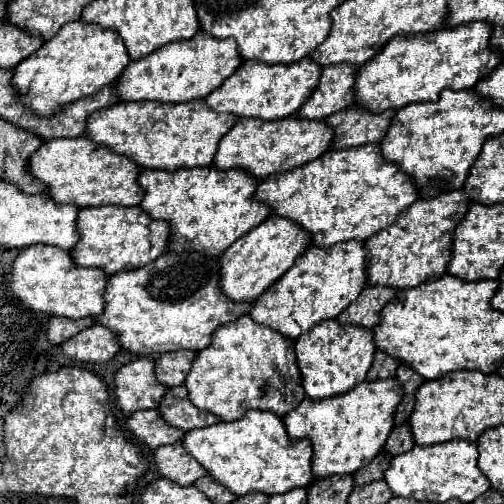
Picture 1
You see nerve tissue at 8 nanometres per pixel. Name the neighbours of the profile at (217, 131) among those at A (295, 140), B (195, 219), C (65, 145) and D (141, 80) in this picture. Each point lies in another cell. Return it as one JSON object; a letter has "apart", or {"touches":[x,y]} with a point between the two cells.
{"A":{"touches":[221,139]},"B":{"touches":[177,168]},"C":{"touches":[113,151]},"D":{"touches":[162,102]}}

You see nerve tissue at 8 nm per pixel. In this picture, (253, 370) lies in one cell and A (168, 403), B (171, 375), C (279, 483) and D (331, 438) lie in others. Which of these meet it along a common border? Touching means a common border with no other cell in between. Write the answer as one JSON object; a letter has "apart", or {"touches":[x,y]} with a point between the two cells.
{"A":{"touches":[200,408]},"B":{"touches":[190,368]},"C":{"touches":[250,410]},"D":{"touches":[295,407]}}

